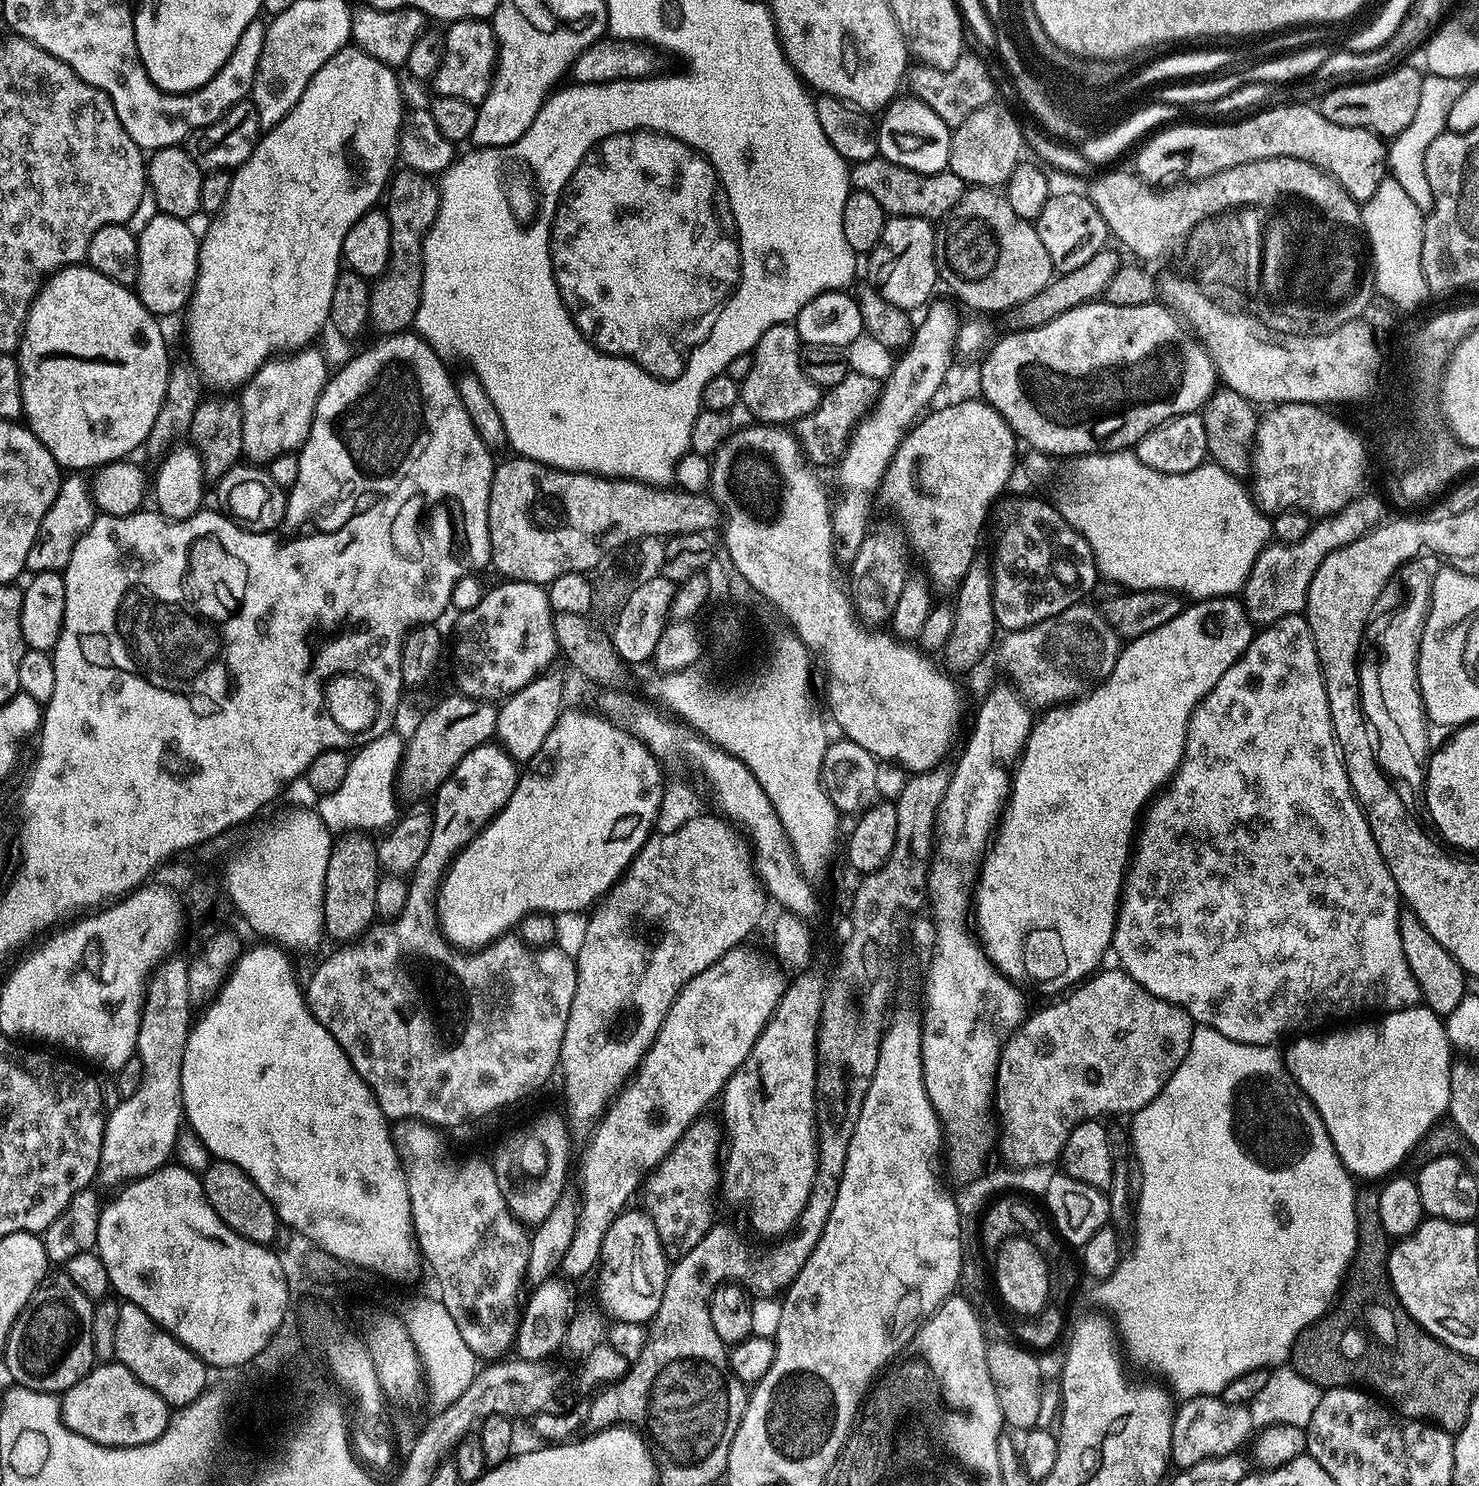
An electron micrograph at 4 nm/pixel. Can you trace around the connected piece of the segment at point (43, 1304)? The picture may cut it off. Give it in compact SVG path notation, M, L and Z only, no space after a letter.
M53 1271L44 1280L34 1294L26 1302L26 1306L18 1314L14 1326L10 1326L10 1334L6 1338L6 1346L2 1350L4 1364L13 1376L15 1383L22 1388L29 1388L35 1392L50 1392L63 1394L69 1392L94 1367L92 1355L92 1339L90 1326L92 1325L93 1301L88 1299L74 1282L70 1282L67 1272Z

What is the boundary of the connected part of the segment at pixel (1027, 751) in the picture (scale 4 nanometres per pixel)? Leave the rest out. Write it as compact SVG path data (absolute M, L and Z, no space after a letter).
M1221 598L1189 603L1178 614L1178 618L1170 618L1170 622L1158 626L1158 630L1150 630L1150 634L1142 634L1137 640L1127 641L1120 649L1114 670L1091 691L1071 702L1049 707L1045 711L1048 713L1041 720L1039 717L1033 723L1028 743L1024 745L1024 751L1015 765L1014 775L1010 780L1006 807L998 820L994 839L982 857L982 863L978 868L978 879L974 884L974 928L976 920L976 928L980 931L978 940L984 954L1001 975L1020 986L1024 986L1024 983L1029 980L1030 983L1037 984L1044 992L1060 994L1087 980L1103 965L1100 963L1103 962L1104 955L1109 955L1112 947L1116 916L1122 901L1130 861L1134 856L1134 841L1138 836L1138 825L1141 823L1142 813L1149 807L1153 797L1171 781L1176 774L1176 769L1180 767L1184 758L1188 723L1192 712L1204 701L1206 694L1210 694L1210 690L1218 686L1218 678L1222 678L1222 674L1226 674L1226 670L1230 670L1230 666L1238 662L1238 658L1250 646L1253 635L1254 625L1248 619L1248 612L1239 599Z

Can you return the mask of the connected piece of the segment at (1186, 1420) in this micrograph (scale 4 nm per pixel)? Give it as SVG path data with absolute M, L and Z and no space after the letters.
M1194 1396L1185 1399L1176 1409L1176 1418L1172 1427L1172 1464L1177 1469L1189 1468L1211 1456L1230 1456L1241 1451L1240 1447L1254 1432L1251 1410L1246 1404L1228 1404L1220 1396Z

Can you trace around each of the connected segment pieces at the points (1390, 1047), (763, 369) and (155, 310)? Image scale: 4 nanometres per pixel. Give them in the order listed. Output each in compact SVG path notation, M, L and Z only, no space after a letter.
M1426 1007L1403 1008L1397 1012L1385 1012L1379 1018L1368 1018L1365 1024L1352 1024L1349 1028L1336 1028L1333 1032L1321 1031L1319 1034L1300 1034L1288 1049L1283 1049L1282 1057L1284 1067L1288 1075L1292 1077L1292 1083L1303 1092L1305 1098L1314 1106L1316 1113L1322 1118L1326 1130L1330 1134L1330 1142L1338 1154L1338 1158L1344 1164L1345 1170L1352 1173L1353 1177L1364 1180L1376 1180L1388 1178L1397 1171L1396 1168L1416 1147L1424 1135L1431 1133L1449 1115L1451 1096L1451 1072L1454 1065L1454 1049L1448 1041L1448 1029L1445 1021Z
M792 322L770 326L770 330L766 330L762 334L762 338L758 338L755 348L751 351L750 374L746 374L746 378L740 384L740 398L743 407L748 407L748 412L752 418L765 424L788 426L802 419L806 414L810 414L820 405L822 389L813 380L806 378L800 361L801 347L800 335L797 334L795 323Z
M159 214L138 235L138 278L134 291L142 306L157 318L165 318L180 307L181 311L191 301L192 291L196 288L200 241L198 232L190 225L188 220Z

